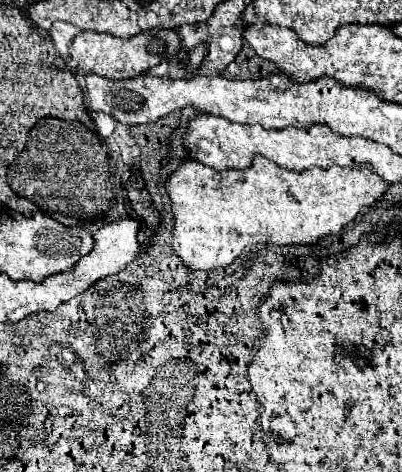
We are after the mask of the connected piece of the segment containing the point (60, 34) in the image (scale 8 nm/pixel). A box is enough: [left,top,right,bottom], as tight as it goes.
[50,22,82,58]

